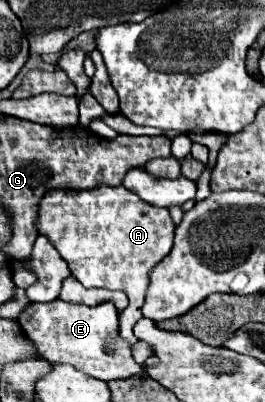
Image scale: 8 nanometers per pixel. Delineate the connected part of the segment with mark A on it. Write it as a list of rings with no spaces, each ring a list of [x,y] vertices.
[[[98,186],[96,190],[82,190],[80,194],[64,194],[64,190],[52,190],[52,194],[46,194],[40,202],[40,216],[36,226],[40,234],[48,234],[48,238],[52,238],[52,244],[68,262],[72,276],[76,276],[82,282],[82,286],[124,290],[128,294],[130,304],[128,310],[124,310],[124,320],[120,322],[120,336],[128,344],[136,344],[138,338],[134,336],[132,328],[136,320],[142,318],[140,308],[144,304],[148,272],[172,250],[174,228],[168,210],[148,206],[144,200],[136,198],[136,194],[124,190],[122,186]]]

